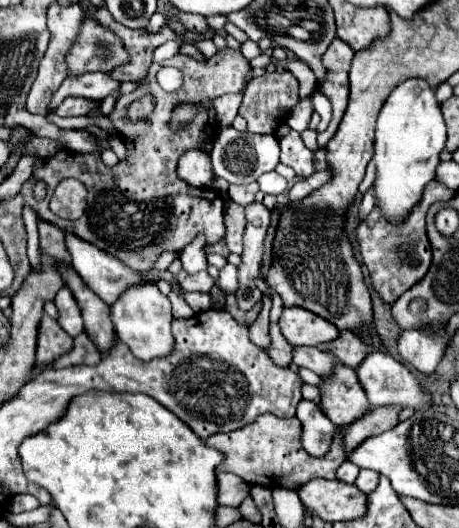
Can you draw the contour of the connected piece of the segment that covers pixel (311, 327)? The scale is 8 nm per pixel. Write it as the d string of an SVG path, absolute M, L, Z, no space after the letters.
M287 307L283 309L283 315L279 319L279 327L283 337L293 345L293 347L313 347L325 341L333 341L339 335L339 329L309 313L307 309L299 309L299 307Z

